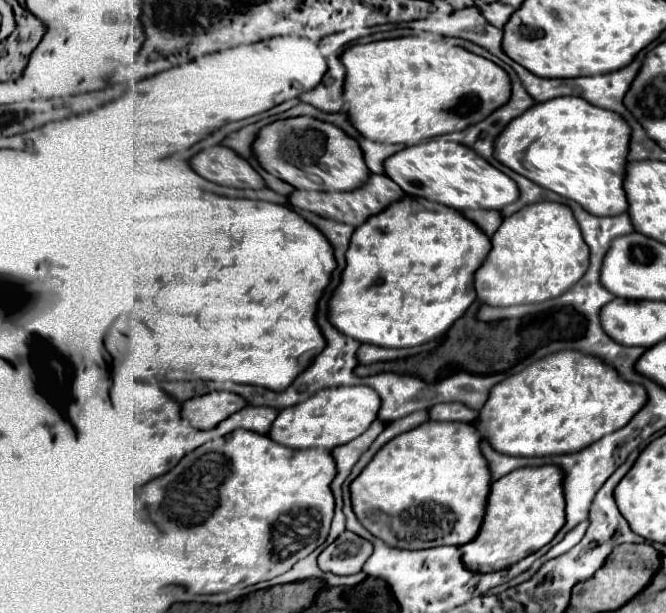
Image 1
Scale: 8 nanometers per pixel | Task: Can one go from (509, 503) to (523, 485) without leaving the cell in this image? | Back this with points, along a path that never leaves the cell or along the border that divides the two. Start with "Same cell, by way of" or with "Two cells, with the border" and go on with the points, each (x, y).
Same cell, by way of (518, 494)

